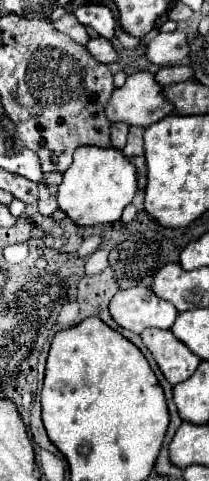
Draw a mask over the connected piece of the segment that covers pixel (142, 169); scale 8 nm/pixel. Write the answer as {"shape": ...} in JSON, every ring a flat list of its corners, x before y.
{"shape":[[131,158,131,162,137,166,137,178,139,178,139,190,147,186,147,164,143,158]]}

